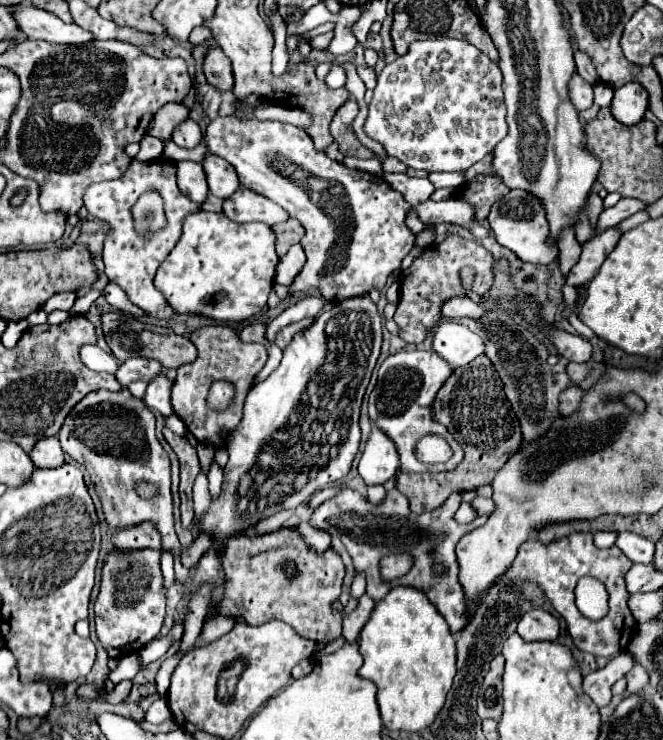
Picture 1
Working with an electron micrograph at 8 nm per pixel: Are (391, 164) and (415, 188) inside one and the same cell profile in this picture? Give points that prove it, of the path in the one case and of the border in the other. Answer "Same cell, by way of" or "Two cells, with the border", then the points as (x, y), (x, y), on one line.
Two cells, with the border (385, 171), (389, 173), (398, 174), (404, 173), (405, 175), (414, 178), (428, 178)

